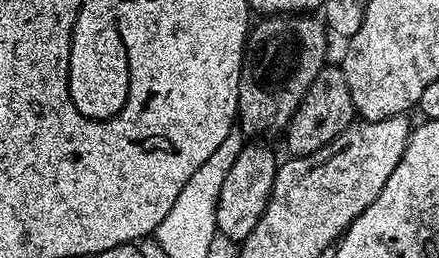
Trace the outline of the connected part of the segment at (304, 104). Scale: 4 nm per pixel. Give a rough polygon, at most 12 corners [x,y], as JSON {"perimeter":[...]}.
{"perimeter":[[343,66],[310,81],[283,128],[287,154],[316,154],[353,123]]}

